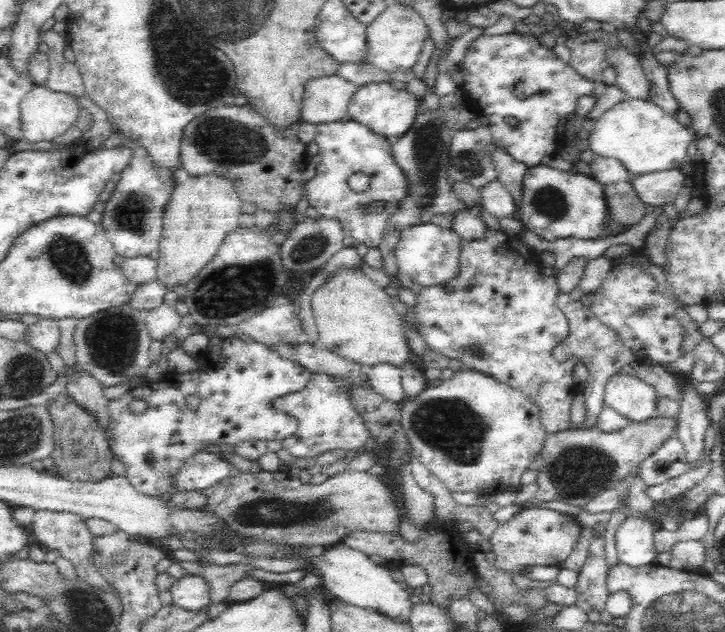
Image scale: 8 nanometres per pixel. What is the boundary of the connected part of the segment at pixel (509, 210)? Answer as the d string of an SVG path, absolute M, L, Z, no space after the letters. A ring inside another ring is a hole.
M498 179L492 180L479 191L481 204L494 216L514 219L521 214L521 206L514 201L512 193L508 192Z

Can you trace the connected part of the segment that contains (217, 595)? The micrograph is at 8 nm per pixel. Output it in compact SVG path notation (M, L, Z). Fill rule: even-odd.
M205 563L200 575L210 581L209 599L211 604L227 603L227 598L232 585L254 570L253 566L244 565L210 565Z

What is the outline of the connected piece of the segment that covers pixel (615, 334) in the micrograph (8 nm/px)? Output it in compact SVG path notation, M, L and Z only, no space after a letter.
M560 293L556 307L568 318L570 328L570 337L555 349L556 360L564 361L569 356L576 356L579 363L583 363L589 370L587 382L580 386L586 406L586 418L584 418L580 429L589 430L597 427L599 415L605 404L603 392L608 377L618 372L622 367L631 365L638 357L632 348L624 343L622 336L616 329L598 321L584 304L579 301L571 301L569 294Z

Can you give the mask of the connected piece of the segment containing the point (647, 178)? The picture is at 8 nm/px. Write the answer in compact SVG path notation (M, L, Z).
M680 167L664 169L633 176L632 186L644 204L655 208L676 200L686 178Z

